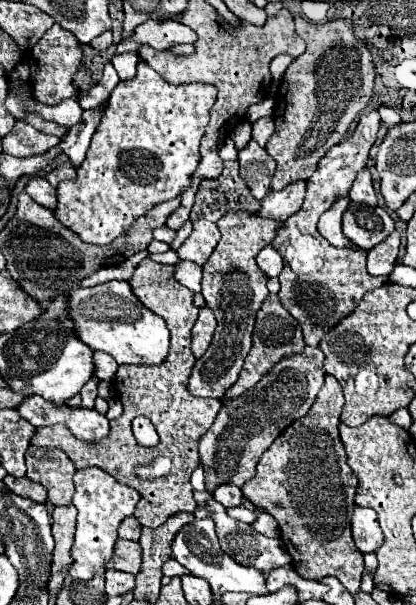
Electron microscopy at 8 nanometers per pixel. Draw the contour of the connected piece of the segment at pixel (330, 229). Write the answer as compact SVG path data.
M344 196L344 198L338 198L338 202L334 206L330 206L330 210L326 210L326 214L322 214L320 222L318 222L318 232L336 248L340 246L352 246L352 248L358 248L356 244L352 244L344 234L342 234L342 228L340 228L340 220L342 220L342 214L346 210L346 206L350 204L350 198Z

